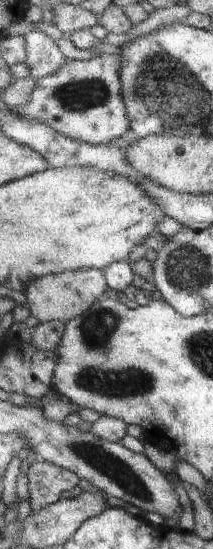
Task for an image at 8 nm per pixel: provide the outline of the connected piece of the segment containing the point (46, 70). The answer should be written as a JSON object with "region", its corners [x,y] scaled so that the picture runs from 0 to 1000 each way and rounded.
{"region":[[[141,56],[122,66],[122,117],[160,142],[197,144],[268,135],[319,113],[310,98],[235,66],[192,56]]]}

